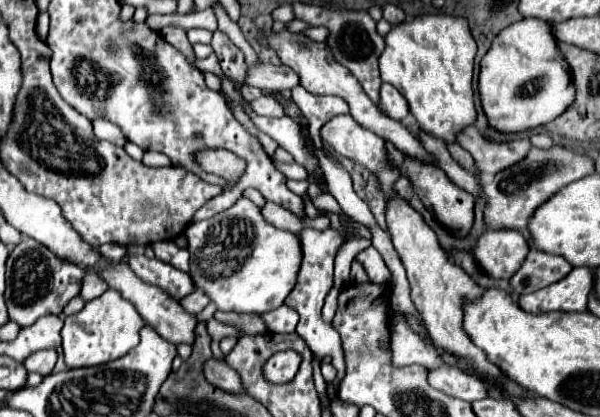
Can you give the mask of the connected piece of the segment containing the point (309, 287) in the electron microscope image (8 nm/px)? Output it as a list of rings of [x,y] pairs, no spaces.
[[[332,227],[326,229],[326,231],[304,229],[300,233],[300,243],[302,243],[302,255],[304,255],[302,257],[302,267],[300,267],[300,273],[298,273],[296,287],[286,297],[286,305],[292,307],[300,315],[296,333],[306,339],[308,347],[316,355],[316,359],[322,361],[324,357],[330,355],[334,359],[334,363],[336,363],[338,359],[340,361],[344,359],[344,349],[342,349],[342,341],[340,341],[338,331],[330,323],[324,323],[324,319],[322,319],[322,305],[324,305],[324,299],[326,299],[326,295],[330,291],[330,285],[332,285],[334,257],[338,253],[340,245],[344,243],[344,237],[338,231],[334,231]]]

